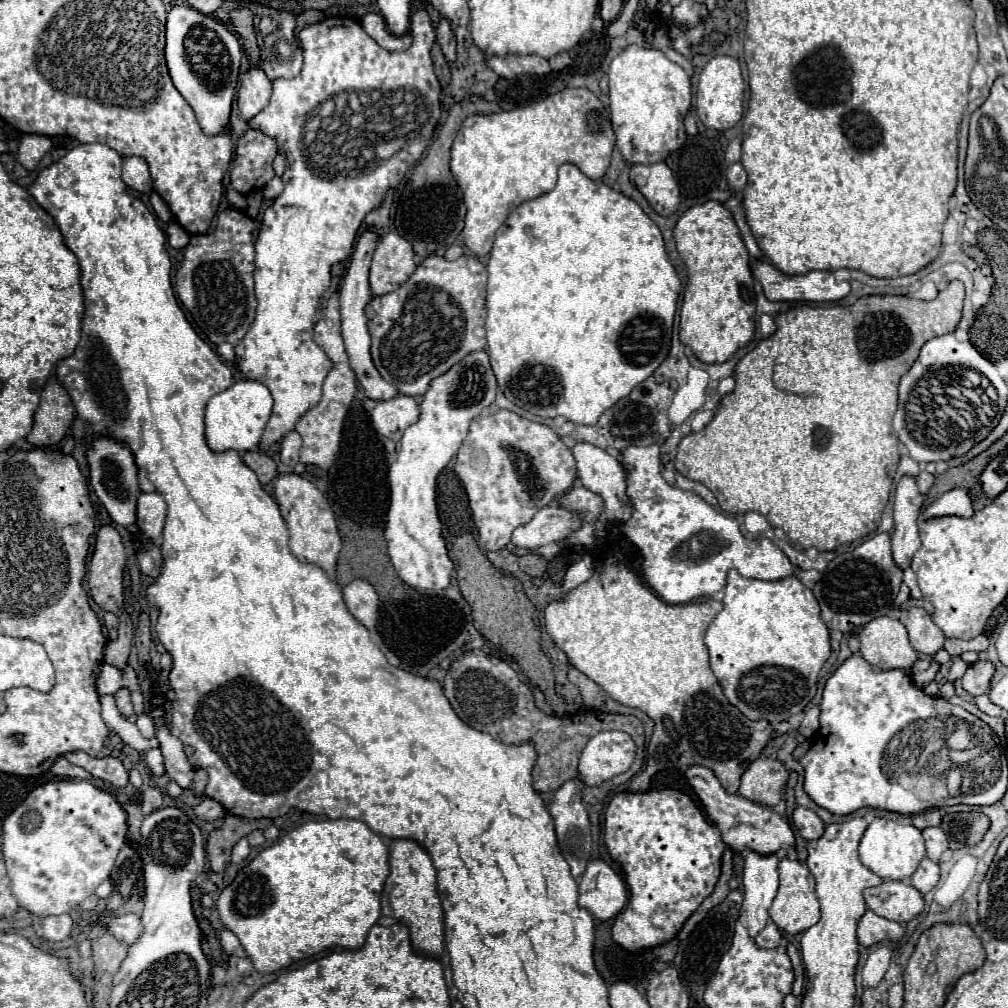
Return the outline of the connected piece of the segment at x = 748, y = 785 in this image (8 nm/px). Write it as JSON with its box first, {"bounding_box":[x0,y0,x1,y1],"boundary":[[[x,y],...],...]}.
{"bounding_box":[739,756,789,806],"boundary":[[[761,756],[743,774],[739,796],[761,806],[775,806],[781,800],[781,788],[787,778],[789,774],[781,762]]]}

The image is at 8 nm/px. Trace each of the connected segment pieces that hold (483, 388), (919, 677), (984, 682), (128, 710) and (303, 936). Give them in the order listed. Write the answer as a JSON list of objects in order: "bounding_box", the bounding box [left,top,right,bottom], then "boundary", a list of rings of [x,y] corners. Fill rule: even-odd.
[{"bounding_box":[385,350,497,590],"boundary":[[[485,350],[467,354],[467,358],[451,366],[447,374],[431,380],[431,386],[419,404],[419,420],[403,432],[397,458],[389,466],[391,504],[387,512],[385,540],[397,574],[413,588],[441,590],[449,586],[453,562],[449,560],[441,538],[441,522],[435,502],[437,476],[457,454],[469,432],[471,420],[493,404],[495,394],[497,380],[489,366],[489,354]]]},{"bounding_box":[912,661,940,688],"boundary":[[[933,661],[926,671],[912,674],[912,680],[917,687],[924,688],[926,685],[934,681],[939,669],[940,664]]]},{"bounding_box":[963,660,995,696],"boundary":[[[977,660],[963,676],[963,688],[973,694],[973,696],[979,696],[979,694],[987,694],[989,686],[991,686],[991,678],[993,678],[993,672],[995,672],[995,666],[991,662],[983,662],[983,660]]]},{"bounding_box":[115,690,133,718],"boundary":[[[119,690],[117,694],[115,694],[115,704],[117,704],[117,708],[119,708],[119,712],[125,716],[125,718],[129,718],[131,714],[133,714],[133,704],[131,704],[131,696],[129,696],[129,692],[127,690]]]},{"bounding_box":[217,818,389,974],"boundary":[[[347,818],[313,820],[287,832],[243,866],[235,880],[221,892],[217,912],[221,922],[243,944],[255,970],[269,974],[289,968],[291,962],[305,960],[331,946],[347,950],[361,948],[369,928],[377,924],[381,916],[381,890],[387,876],[389,848],[365,822]]]}]

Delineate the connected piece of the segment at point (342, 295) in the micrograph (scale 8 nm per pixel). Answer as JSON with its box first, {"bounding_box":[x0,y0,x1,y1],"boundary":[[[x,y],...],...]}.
{"bounding_box":[339,228,397,400],"boundary":[[[367,228],[355,250],[353,250],[353,256],[351,256],[351,264],[349,264],[349,270],[347,270],[347,276],[343,280],[343,286],[339,290],[339,304],[341,304],[341,334],[343,334],[343,340],[345,340],[345,352],[349,356],[349,364],[351,364],[351,370],[355,372],[357,376],[357,382],[363,386],[367,398],[371,400],[391,400],[397,396],[397,390],[385,382],[381,378],[381,374],[377,372],[373,360],[371,360],[371,336],[369,336],[369,328],[367,328],[367,316],[365,316],[365,306],[369,304],[371,300],[371,290],[369,290],[369,264],[371,264],[371,256],[373,256],[373,250],[377,246],[377,234]]]}

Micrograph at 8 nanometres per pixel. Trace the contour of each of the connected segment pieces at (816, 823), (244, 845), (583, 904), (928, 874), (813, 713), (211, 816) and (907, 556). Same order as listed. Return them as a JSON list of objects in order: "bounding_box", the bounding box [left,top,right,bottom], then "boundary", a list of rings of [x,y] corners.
[{"bounding_box":[793,806,825,840],"boundary":[[[797,806],[795,812],[793,812],[793,824],[795,828],[799,830],[799,834],[805,838],[805,840],[815,840],[815,838],[821,838],[825,826],[823,822],[817,818],[817,814],[809,808],[803,808],[803,806]]]},{"bounding_box":[233,838,251,864],"boundary":[[[241,838],[241,840],[233,846],[233,862],[235,862],[235,864],[243,862],[243,860],[249,856],[249,852],[251,852],[251,846],[249,846],[247,838]]]},{"bounding_box":[579,860,625,922],"boundary":[[[591,860],[579,878],[579,908],[585,908],[593,918],[605,922],[615,918],[625,904],[625,882],[603,860]]]},{"bounding_box":[911,858,939,894],"boundary":[[[923,858],[917,872],[911,876],[911,884],[921,892],[927,894],[931,888],[935,888],[939,882],[939,864],[931,862],[929,858]]]},{"bounding_box":[799,708,819,738],"boundary":[[[811,708],[807,710],[804,715],[803,724],[799,728],[799,733],[805,736],[806,738],[812,738],[815,736],[819,728],[819,708]]]},{"bounding_box":[193,796,227,822],"boundary":[[[207,796],[193,810],[195,810],[195,816],[205,822],[217,822],[227,814],[219,802],[215,802],[213,798],[207,798]]]},{"bounding_box":[891,476,923,570],"boundary":[[[911,476],[901,478],[895,494],[895,530],[891,536],[893,560],[901,570],[909,568],[913,554],[921,546],[917,534],[917,516],[921,504],[923,496],[919,494],[915,480]]]}]

